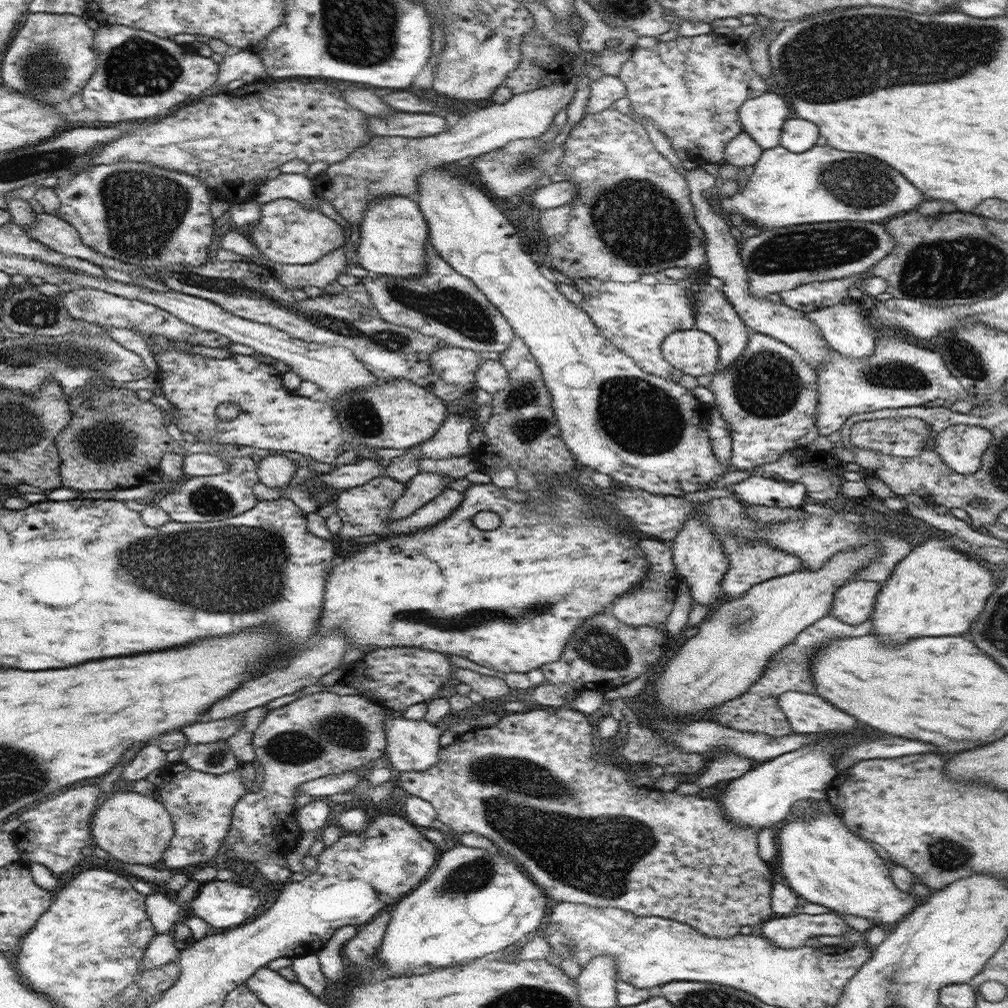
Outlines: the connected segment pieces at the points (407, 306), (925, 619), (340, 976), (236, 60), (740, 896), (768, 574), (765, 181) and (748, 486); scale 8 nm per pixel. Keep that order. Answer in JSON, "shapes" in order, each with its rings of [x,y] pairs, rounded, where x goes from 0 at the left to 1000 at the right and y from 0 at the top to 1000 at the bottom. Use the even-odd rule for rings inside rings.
{"shapes":[[[[427,240],[423,242],[423,263],[425,270],[415,276],[403,278],[385,273],[368,276],[365,273],[357,278],[381,318],[437,335],[446,344],[476,350],[498,350],[506,345],[511,330],[501,313],[464,275],[452,270]]],[[[925,535],[908,543],[885,566],[883,573],[874,581],[867,606],[864,609],[867,627],[875,639],[899,639],[901,635],[915,631],[950,631],[962,625],[978,596],[986,588],[984,567],[972,561],[960,550],[946,544],[944,536]]],[[[339,919],[331,929],[323,935],[319,942],[314,944],[319,966],[323,968],[327,977],[341,975],[341,952],[339,952],[340,938],[347,933],[357,920]]],[[[251,49],[231,50],[222,55],[222,60],[217,63],[214,84],[222,88],[234,78],[240,78],[244,83],[268,78],[258,56]]],[[[559,701],[553,706],[528,703],[522,706],[505,707],[486,721],[472,722],[454,729],[448,738],[437,742],[435,756],[427,760],[425,764],[399,766],[397,771],[399,782],[408,789],[427,796],[433,803],[435,813],[448,823],[455,827],[472,825],[486,832],[490,839],[497,842],[497,848],[500,848],[502,852],[508,850],[514,861],[518,865],[523,865],[526,873],[540,882],[548,889],[548,893],[553,895],[579,896],[599,901],[611,900],[623,903],[631,909],[664,911],[688,920],[700,931],[706,931],[706,929],[726,931],[734,925],[736,919],[752,919],[753,921],[758,914],[766,911],[768,905],[765,902],[765,887],[768,867],[764,856],[760,857],[760,854],[752,847],[750,823],[734,823],[734,819],[728,817],[718,808],[712,794],[698,794],[691,789],[675,789],[670,784],[657,785],[645,780],[625,779],[619,764],[609,760],[605,755],[599,757],[595,752],[589,753],[587,733],[591,729],[591,724],[587,724],[585,718],[581,709],[567,702]]],[[[720,531],[720,534],[716,536],[717,548],[723,557],[723,563],[718,569],[715,584],[728,594],[737,593],[742,588],[742,585],[745,585],[754,577],[761,577],[760,575],[765,573],[780,571],[780,569],[798,564],[798,560],[786,550],[766,546],[766,542],[762,542],[762,540],[754,540],[754,538],[740,540],[740,538],[742,537],[734,537],[733,533],[728,533],[727,531]]],[[[776,144],[756,150],[754,158],[745,168],[746,175],[738,187],[725,195],[710,197],[716,212],[735,212],[740,222],[752,227],[772,226],[804,221],[829,219],[878,220],[884,215],[909,208],[917,199],[917,192],[905,185],[891,169],[862,153],[839,151],[823,144],[808,144],[804,149],[790,153]]],[[[758,470],[744,471],[730,481],[723,481],[721,485],[739,500],[790,504],[803,496],[798,480],[772,477],[767,473],[758,473]]]]}

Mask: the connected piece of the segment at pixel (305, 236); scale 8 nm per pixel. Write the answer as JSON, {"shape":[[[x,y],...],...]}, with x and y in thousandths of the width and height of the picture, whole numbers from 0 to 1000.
{"shape":[[[275,196],[261,201],[259,215],[250,227],[248,237],[265,257],[278,262],[310,262],[321,252],[342,244],[344,232],[335,220],[319,211],[317,206],[306,206],[287,196]]]}

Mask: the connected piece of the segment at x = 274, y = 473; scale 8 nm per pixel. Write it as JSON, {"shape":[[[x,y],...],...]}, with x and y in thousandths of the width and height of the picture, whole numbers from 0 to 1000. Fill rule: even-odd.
{"shape":[[[267,450],[256,459],[255,469],[260,480],[277,486],[287,480],[294,466],[292,456],[277,450]]]}

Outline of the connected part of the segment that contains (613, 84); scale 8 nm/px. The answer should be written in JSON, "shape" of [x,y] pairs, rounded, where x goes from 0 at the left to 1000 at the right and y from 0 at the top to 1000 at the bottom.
{"shape":[[[598,75],[597,78],[585,81],[585,97],[581,114],[592,113],[609,106],[611,99],[621,95],[620,84],[611,75]]]}

